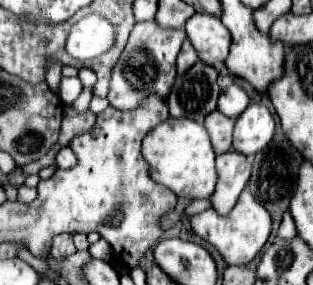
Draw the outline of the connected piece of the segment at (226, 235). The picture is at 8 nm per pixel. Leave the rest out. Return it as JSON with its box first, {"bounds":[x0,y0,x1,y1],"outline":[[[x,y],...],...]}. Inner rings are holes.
{"bounds":[191,189,271,265],"outline":[[[245,189],[235,205],[235,209],[221,217],[213,209],[207,209],[199,215],[191,217],[191,229],[195,235],[211,243],[223,257],[227,265],[247,265],[255,259],[255,255],[261,251],[261,247],[267,243],[267,237],[271,233],[271,217],[267,209],[255,201],[255,197]]]}

